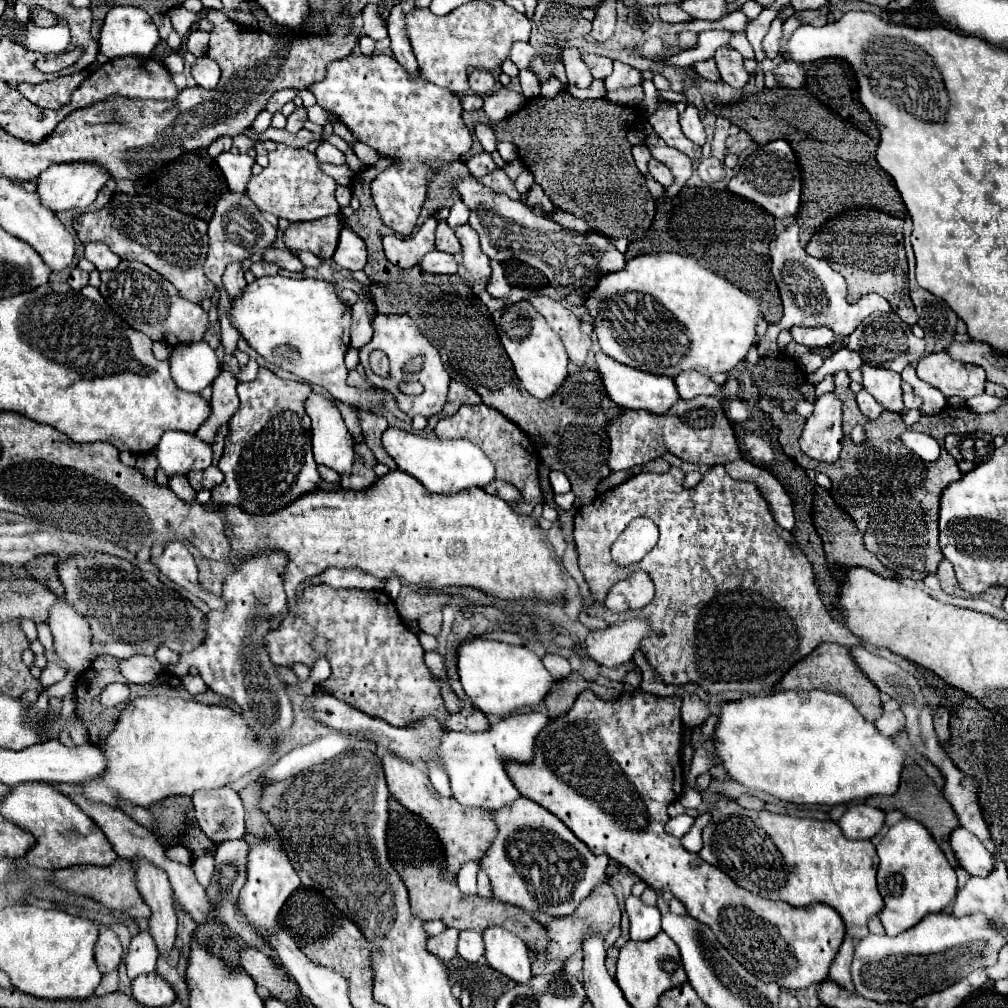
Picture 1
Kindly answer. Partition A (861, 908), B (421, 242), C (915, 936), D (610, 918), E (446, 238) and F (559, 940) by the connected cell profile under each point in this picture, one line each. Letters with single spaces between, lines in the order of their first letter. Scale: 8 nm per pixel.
A
B
C
D F
E

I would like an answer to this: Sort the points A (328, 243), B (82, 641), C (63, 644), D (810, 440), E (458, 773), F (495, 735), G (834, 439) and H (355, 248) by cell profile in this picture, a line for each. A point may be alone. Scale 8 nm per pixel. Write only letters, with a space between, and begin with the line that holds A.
A
B C
D G
E F
H

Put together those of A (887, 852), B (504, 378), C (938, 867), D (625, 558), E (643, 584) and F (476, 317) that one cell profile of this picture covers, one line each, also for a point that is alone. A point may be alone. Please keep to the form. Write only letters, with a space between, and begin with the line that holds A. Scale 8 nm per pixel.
A C
B F
D
E

